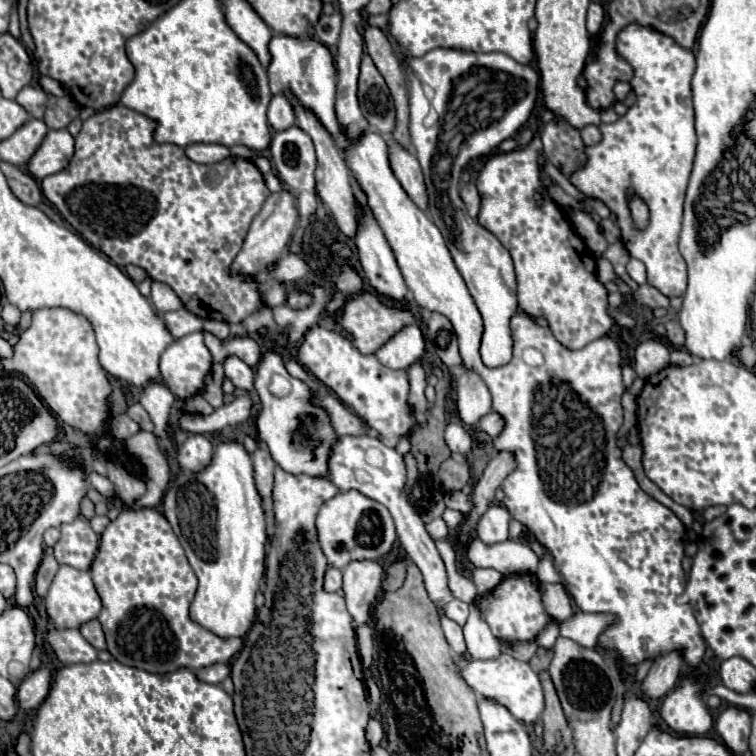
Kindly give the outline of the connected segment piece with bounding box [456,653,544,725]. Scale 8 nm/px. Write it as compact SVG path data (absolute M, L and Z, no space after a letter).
M502 653L494 661L476 661L476 659L458 657L456 669L474 693L482 695L484 699L496 701L498 705L504 705L518 721L530 725L540 719L540 713L544 711L544 693L538 673L534 673L526 661L516 661L514 657L508 657L508 653Z

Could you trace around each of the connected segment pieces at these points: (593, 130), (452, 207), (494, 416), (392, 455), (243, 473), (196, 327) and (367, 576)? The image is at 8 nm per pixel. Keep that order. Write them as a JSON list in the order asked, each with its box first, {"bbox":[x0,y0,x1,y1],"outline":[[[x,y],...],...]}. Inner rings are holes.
[{"bbox":[580,125,602,145],"outline":[[[586,125],[584,129],[580,129],[580,135],[582,135],[584,145],[596,145],[602,139],[602,133],[600,133],[600,129],[596,125]]]},{"bbox":[404,49,540,367],"outline":[[[434,49],[426,53],[424,57],[406,57],[404,73],[410,81],[410,135],[412,145],[416,147],[416,157],[420,161],[420,167],[426,177],[430,207],[428,215],[434,221],[434,225],[444,235],[444,241],[452,253],[452,259],[464,277],[468,291],[482,315],[484,321],[484,333],[480,341],[480,357],[486,367],[500,367],[506,365],[512,359],[512,331],[510,331],[510,319],[518,313],[518,303],[514,303],[514,265],[508,249],[488,231],[484,229],[476,219],[468,217],[468,211],[458,195],[458,181],[464,165],[476,157],[476,155],[488,155],[492,149],[498,147],[500,141],[514,137],[518,129],[528,121],[540,87],[540,75],[530,65],[520,65],[506,53],[468,53],[458,49]],[[424,85],[434,89],[432,101],[424,95]],[[430,107],[438,113],[438,123],[426,127],[424,119],[430,111]]]},{"bbox":[480,411,504,439],"outline":[[[490,411],[490,413],[480,421],[480,429],[494,439],[494,437],[500,435],[500,429],[504,429],[504,419],[500,417],[500,413]]]},{"bbox":[330,437,468,625],"outline":[[[340,437],[340,441],[334,445],[332,455],[330,455],[330,481],[334,481],[334,485],[340,491],[348,491],[348,489],[356,489],[360,493],[364,493],[366,497],[382,503],[388,507],[394,523],[396,523],[396,533],[398,533],[398,541],[402,545],[402,549],[406,551],[406,555],[420,567],[422,575],[424,575],[424,585],[426,591],[430,595],[430,599],[442,607],[446,611],[446,615],[456,621],[458,625],[464,625],[464,621],[468,619],[468,603],[458,601],[450,589],[448,589],[448,579],[446,579],[446,569],[444,569],[444,561],[434,545],[434,539],[426,533],[426,527],[418,515],[418,511],[408,503],[406,499],[406,467],[402,461],[402,455],[396,453],[392,447],[386,447],[380,439],[376,437]]]},{"bbox":[164,443,266,639],"outline":[[[218,443],[212,463],[200,473],[182,471],[164,493],[164,515],[198,577],[190,619],[220,639],[244,637],[254,619],[254,595],[264,577],[266,521],[254,485],[252,459],[242,443]]]},{"bbox":[164,309,204,337],"outline":[[[178,309],[178,311],[164,313],[164,321],[166,321],[166,327],[170,329],[170,333],[174,337],[184,337],[188,333],[200,331],[202,323],[204,323],[200,317],[196,317],[188,309]]]},{"bbox":[344,561,384,625],"outline":[[[350,561],[344,571],[344,593],[348,613],[358,625],[370,619],[370,607],[380,595],[380,581],[384,577],[384,565],[380,561]]]}]

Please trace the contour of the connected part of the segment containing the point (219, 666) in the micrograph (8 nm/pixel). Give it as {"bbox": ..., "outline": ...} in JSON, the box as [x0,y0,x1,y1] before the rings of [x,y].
{"bbox":[196,663,230,683],"outline":[[[214,663],[210,667],[196,671],[196,677],[200,677],[200,681],[206,683],[222,683],[228,675],[230,675],[230,667],[226,663]]]}

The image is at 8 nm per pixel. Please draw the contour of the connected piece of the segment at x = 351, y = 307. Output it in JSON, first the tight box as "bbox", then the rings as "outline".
{"bbox":[340,293,414,355],"outline":[[[360,293],[354,295],[354,299],[350,299],[344,305],[344,311],[340,315],[340,327],[348,333],[354,335],[354,339],[350,339],[354,343],[354,347],[358,351],[362,351],[364,355],[376,353],[376,349],[380,349],[394,333],[398,333],[402,327],[414,323],[414,315],[410,311],[404,309],[394,309],[394,307],[386,307],[380,303],[380,299],[374,293]]]}

